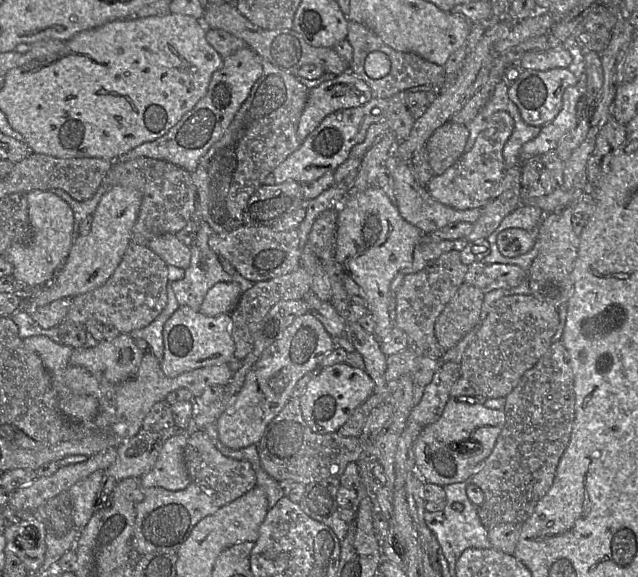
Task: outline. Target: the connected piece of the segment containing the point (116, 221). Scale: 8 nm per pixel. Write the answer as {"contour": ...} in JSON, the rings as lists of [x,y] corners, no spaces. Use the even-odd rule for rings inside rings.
{"contour":[[[123,186],[111,187],[101,197],[94,213],[92,214],[93,220],[90,232],[87,235],[78,234],[75,236],[67,259],[51,282],[44,285],[42,288],[35,290],[34,298],[30,302],[31,306],[42,307],[55,300],[73,298],[102,286],[114,273],[115,269],[121,262],[127,247],[131,243],[132,229],[139,213],[141,201],[142,193],[134,188]]]}

